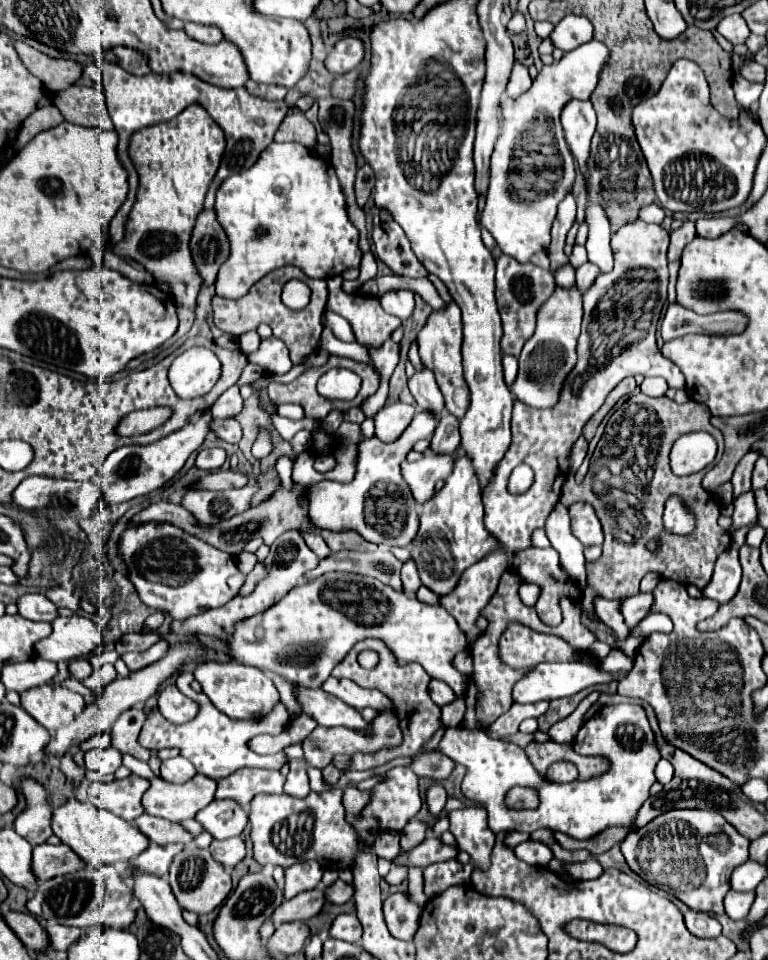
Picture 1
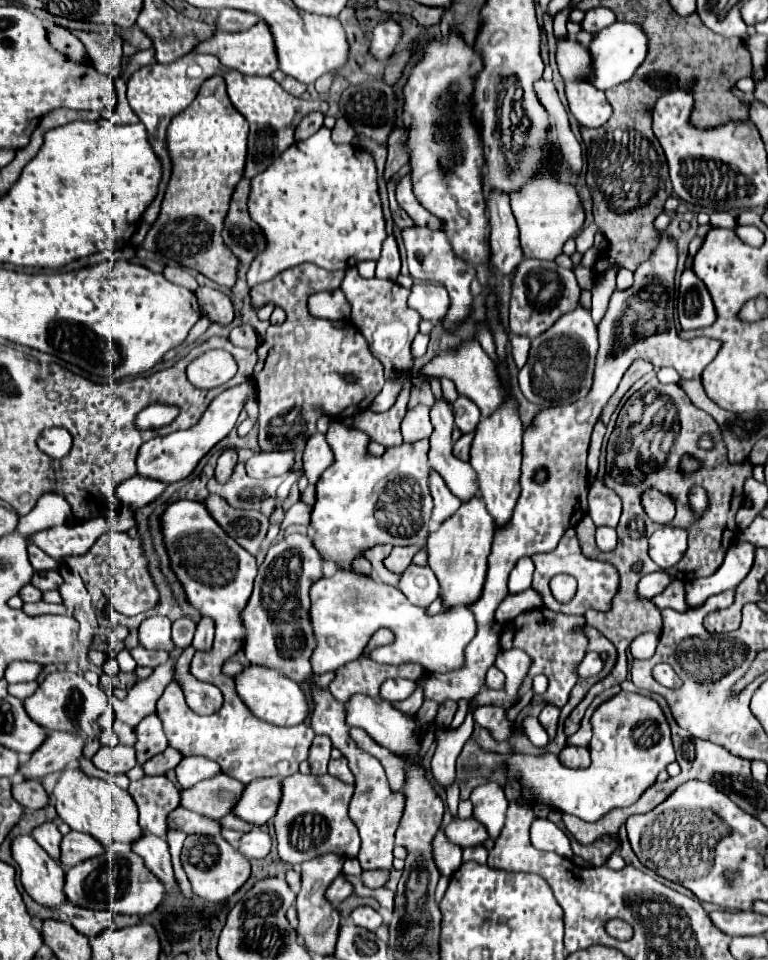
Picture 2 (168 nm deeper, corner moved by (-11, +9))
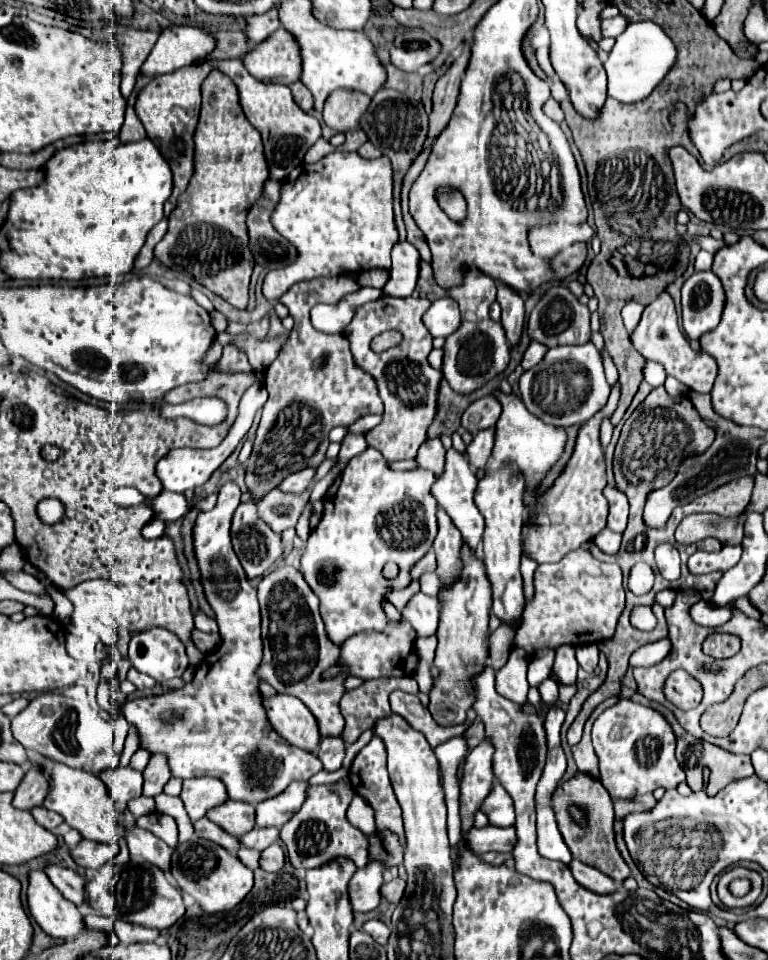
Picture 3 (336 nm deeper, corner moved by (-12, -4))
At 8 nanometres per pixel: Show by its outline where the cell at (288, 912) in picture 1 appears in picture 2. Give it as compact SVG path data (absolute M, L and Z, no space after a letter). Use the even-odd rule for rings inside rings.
M339 875L339 877L333 879L333 883L327 887L327 891L325 891L325 899L327 899L329 903L337 905L337 903L341 903L343 899L347 899L351 893L353 893L351 883L349 883L343 875Z

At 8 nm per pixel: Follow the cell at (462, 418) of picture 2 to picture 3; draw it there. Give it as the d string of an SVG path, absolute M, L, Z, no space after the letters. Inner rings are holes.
M488 394L476 402L472 402L464 416L462 416L462 428L476 434L480 432L480 428L490 428L496 424L496 420L500 418L502 412L502 404L498 402L496 396Z

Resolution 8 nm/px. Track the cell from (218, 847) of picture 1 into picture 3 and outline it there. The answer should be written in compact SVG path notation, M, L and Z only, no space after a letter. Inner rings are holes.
M276 842L276 844L268 846L268 848L262 852L260 868L266 870L266 872L278 872L278 870L282 870L284 860L286 860L286 856L284 856L284 848Z

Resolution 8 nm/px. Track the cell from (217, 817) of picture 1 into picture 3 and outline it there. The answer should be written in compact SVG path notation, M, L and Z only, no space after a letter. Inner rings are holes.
M292 782L280 796L260 802L256 806L256 826L258 828L284 826L288 822L288 818L292 818L294 812L298 812L300 806L304 804L308 786L310 786L308 782Z

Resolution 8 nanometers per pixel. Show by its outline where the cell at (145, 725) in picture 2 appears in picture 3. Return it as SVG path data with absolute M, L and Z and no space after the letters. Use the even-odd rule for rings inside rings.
M152 756L144 770L144 796L154 798L162 794L162 788L168 780L170 780L170 774L168 774L168 764L164 756Z

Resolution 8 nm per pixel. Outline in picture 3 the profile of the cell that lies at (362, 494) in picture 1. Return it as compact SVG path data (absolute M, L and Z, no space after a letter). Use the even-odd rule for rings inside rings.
M366 448L362 454L354 456L346 468L336 476L334 484L328 488L324 496L324 514L320 524L310 532L306 550L302 554L302 574L312 592L320 598L320 616L326 624L326 634L334 644L342 644L352 634L360 630L384 630L388 626L388 618L382 610L388 592L404 590L410 586L410 570L412 566L430 550L438 526L436 526L436 500L430 494L436 476L424 468L416 468L410 472L392 470L380 452L374 448ZM386 562L396 562L400 566L400 574L394 580L386 580L382 576L382 568Z

